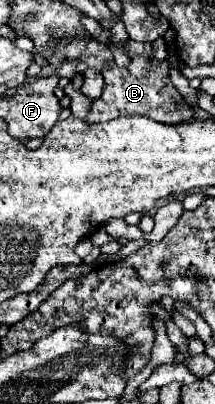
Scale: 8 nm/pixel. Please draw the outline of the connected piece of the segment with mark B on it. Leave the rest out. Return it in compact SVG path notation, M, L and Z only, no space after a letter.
M137 55L131 59L131 63L127 67L109 67L103 71L103 95L99 99L95 99L91 103L89 115L85 117L85 123L95 125L95 123L103 123L109 119L117 119L121 115L145 115L153 121L165 123L165 125L177 125L177 123L185 123L189 119L193 119L193 107L189 107L185 103L185 99L181 97L181 93L177 91L177 87L171 83L169 77L169 67L181 67L179 59L173 55L169 59L155 59L155 57L143 57Z

